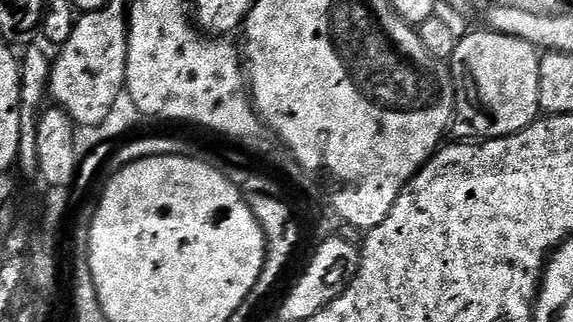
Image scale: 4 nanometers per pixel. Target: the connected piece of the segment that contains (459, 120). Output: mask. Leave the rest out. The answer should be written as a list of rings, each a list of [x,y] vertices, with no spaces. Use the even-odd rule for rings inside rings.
[[[469,31],[459,38],[450,62],[452,78],[455,81],[455,113],[452,114],[450,133],[451,136],[456,136],[453,137],[456,139],[509,137],[533,125],[542,113],[538,99],[541,50],[521,37],[483,32]]]

